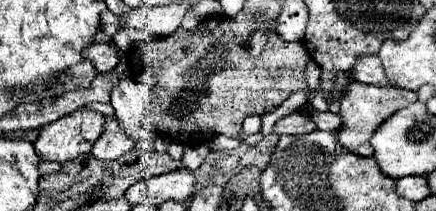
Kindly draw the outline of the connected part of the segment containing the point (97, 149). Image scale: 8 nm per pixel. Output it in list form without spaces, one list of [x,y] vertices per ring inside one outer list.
[[[105,116],[105,126],[103,126],[103,134],[99,136],[99,140],[93,144],[91,154],[99,160],[115,160],[121,154],[129,152],[135,142],[129,138],[129,144],[119,144],[125,140],[125,132],[121,128],[121,124],[117,122],[117,118],[113,118],[113,136],[111,136],[111,116]]]

